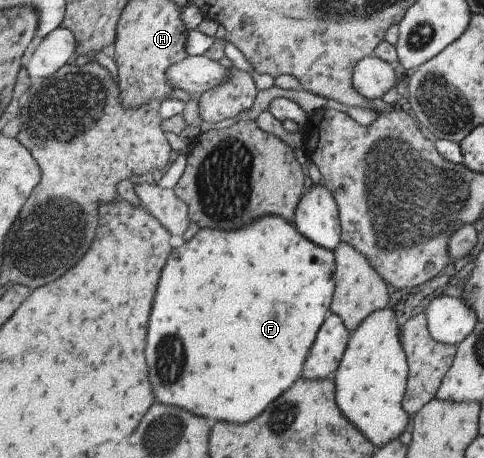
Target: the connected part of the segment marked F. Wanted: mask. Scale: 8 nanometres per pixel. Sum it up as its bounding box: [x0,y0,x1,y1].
[148,217,334,423]

